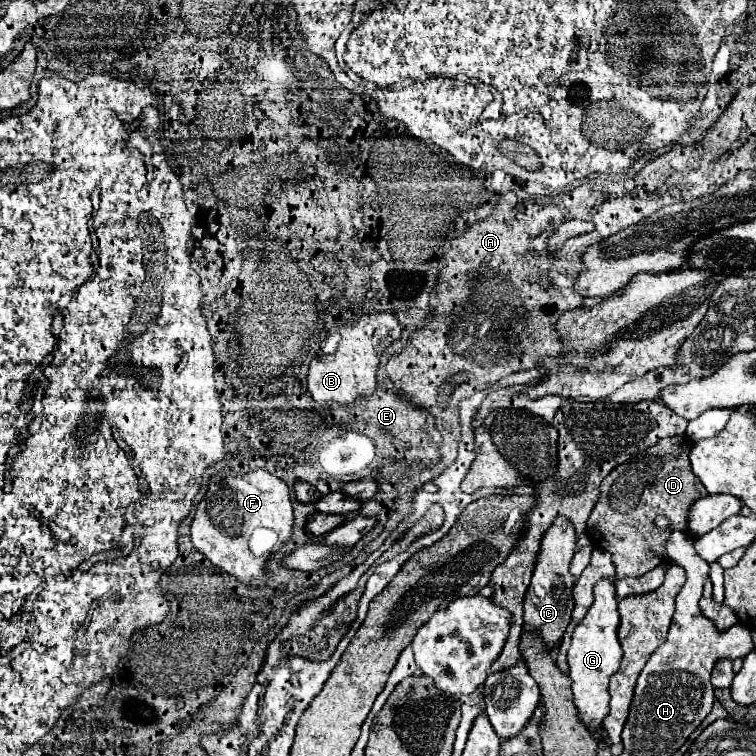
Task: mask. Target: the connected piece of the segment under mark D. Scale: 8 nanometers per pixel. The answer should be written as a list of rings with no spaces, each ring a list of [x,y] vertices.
[[[687,436],[661,438],[655,446],[639,454],[637,460],[619,464],[601,482],[601,498],[589,516],[587,534],[595,548],[613,556],[619,578],[643,576],[657,566],[671,564],[665,552],[665,542],[671,532],[657,530],[653,518],[665,514],[671,520],[671,528],[687,532],[691,504],[707,496],[707,490],[703,490],[703,484],[691,470],[689,452],[691,440]]]

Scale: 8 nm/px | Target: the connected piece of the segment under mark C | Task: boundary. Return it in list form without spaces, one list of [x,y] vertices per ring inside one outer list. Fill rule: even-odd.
[[[557,518],[541,542],[537,566],[535,566],[531,584],[525,592],[525,614],[523,614],[525,618],[523,630],[539,634],[547,648],[555,648],[561,644],[565,628],[571,622],[571,612],[575,606],[571,590],[575,580],[569,572],[569,564],[575,550],[577,550],[577,538],[575,538],[573,526],[569,524],[567,518]]]

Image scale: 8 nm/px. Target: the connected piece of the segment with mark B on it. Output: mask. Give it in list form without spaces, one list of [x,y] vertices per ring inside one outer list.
[[[389,312],[377,316],[361,314],[357,322],[349,322],[347,326],[343,326],[343,340],[339,338],[339,334],[331,334],[323,348],[323,352],[331,356],[321,356],[313,360],[309,366],[307,386],[313,400],[319,402],[323,408],[329,408],[329,402],[337,402],[349,408],[355,400],[373,394],[377,388],[377,366],[381,362],[381,356],[399,338],[401,338],[401,326],[397,318]]]

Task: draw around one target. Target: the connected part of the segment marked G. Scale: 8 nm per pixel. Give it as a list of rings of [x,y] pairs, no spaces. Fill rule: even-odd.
[[[597,582],[595,586],[595,602],[589,608],[587,616],[581,620],[581,624],[573,632],[571,648],[567,652],[569,662],[569,678],[573,688],[573,698],[577,706],[577,718],[585,724],[585,728],[591,732],[591,736],[603,732],[603,718],[609,714],[609,678],[619,670],[621,664],[621,646],[617,638],[617,626],[619,626],[619,614],[617,614],[617,600],[613,582]]]

